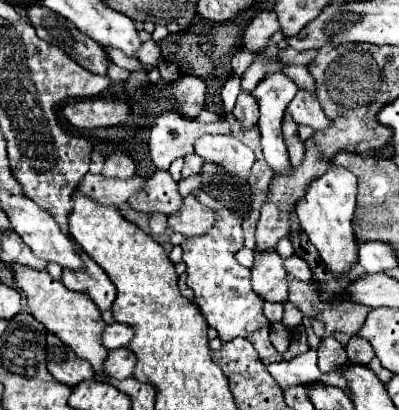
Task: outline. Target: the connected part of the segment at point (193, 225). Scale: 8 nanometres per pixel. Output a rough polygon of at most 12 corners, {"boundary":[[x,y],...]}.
{"boundary":[[194,195],[168,215],[168,225],[186,237],[204,235],[216,213]]}

